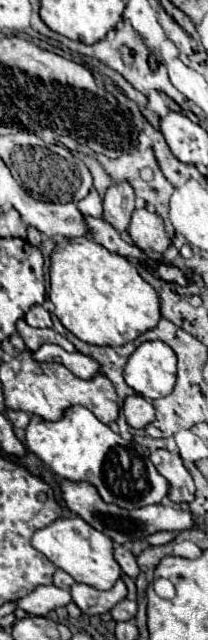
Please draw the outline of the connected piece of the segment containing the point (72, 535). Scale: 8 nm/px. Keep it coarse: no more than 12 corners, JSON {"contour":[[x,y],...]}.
{"contour":[[81,517],[53,521],[31,543],[77,583],[111,589],[113,541]]}

